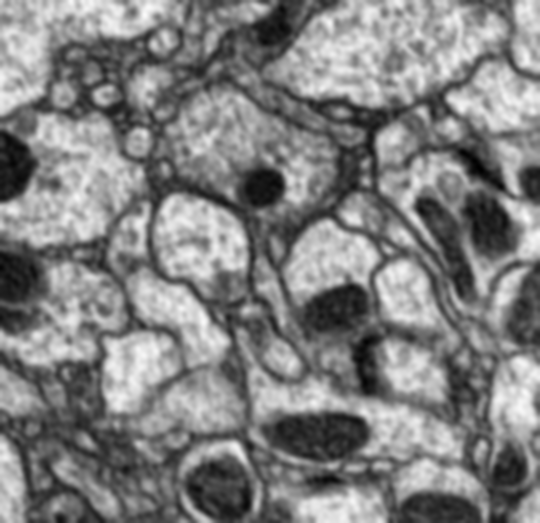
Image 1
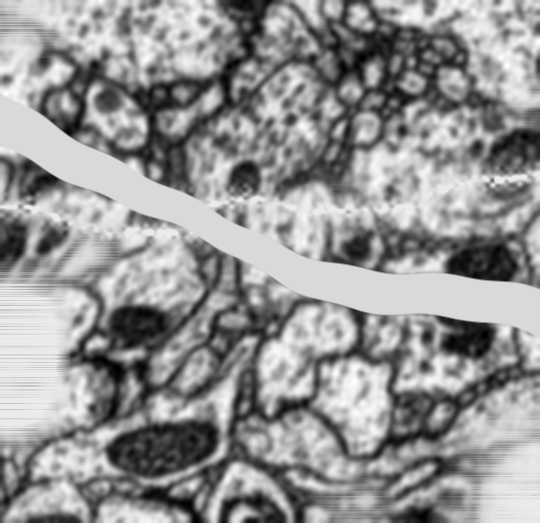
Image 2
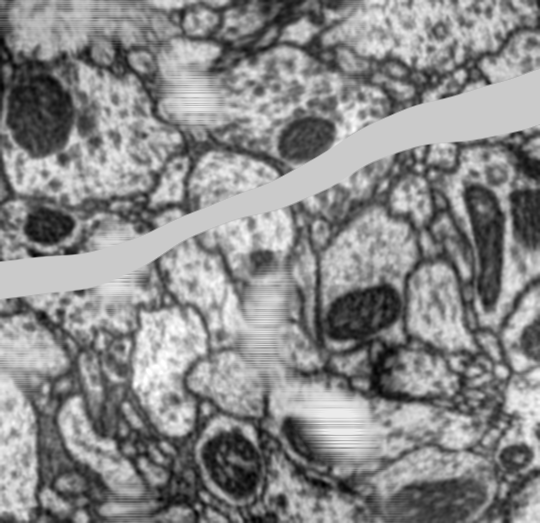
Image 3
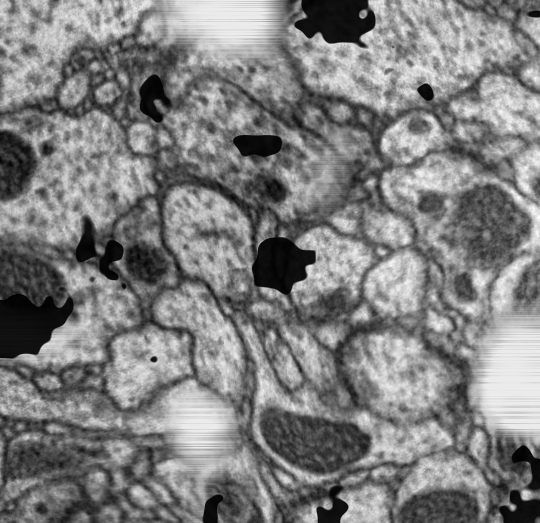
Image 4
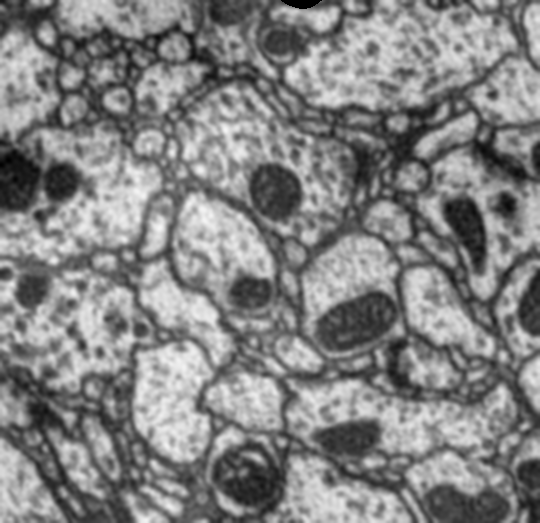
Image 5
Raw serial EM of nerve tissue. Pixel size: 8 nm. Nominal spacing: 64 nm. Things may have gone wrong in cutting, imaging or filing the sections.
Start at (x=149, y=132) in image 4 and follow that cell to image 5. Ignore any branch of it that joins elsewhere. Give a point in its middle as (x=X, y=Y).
(x=150, y=143)

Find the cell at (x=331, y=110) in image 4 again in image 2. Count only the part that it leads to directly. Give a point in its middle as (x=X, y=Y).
(x=181, y=92)

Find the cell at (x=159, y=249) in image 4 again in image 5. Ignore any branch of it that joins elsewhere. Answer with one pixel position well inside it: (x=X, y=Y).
(x=161, y=217)

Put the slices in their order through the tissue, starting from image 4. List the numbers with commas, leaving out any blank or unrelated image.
4, 2, 1, 3, 5

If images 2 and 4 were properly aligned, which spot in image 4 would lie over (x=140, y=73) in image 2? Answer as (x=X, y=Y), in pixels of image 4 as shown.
(x=384, y=98)

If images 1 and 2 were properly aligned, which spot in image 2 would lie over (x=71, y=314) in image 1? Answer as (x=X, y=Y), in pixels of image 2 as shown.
(x=418, y=340)

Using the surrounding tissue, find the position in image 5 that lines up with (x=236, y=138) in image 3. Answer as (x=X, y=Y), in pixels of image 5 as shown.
(x=216, y=178)

